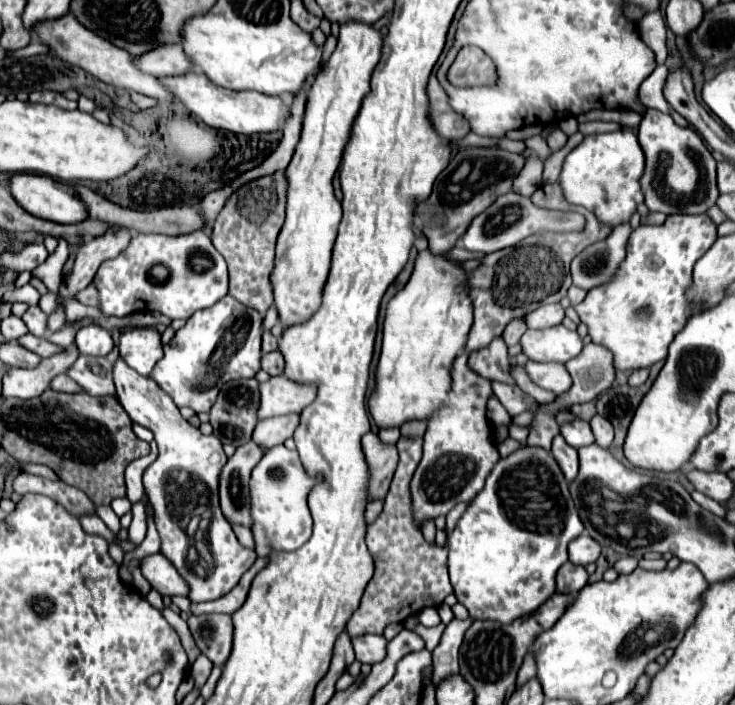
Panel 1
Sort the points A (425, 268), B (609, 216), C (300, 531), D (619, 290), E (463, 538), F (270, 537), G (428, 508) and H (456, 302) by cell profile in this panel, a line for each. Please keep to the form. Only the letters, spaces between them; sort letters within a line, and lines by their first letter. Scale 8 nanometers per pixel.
A H
B
C F
D
E
G

